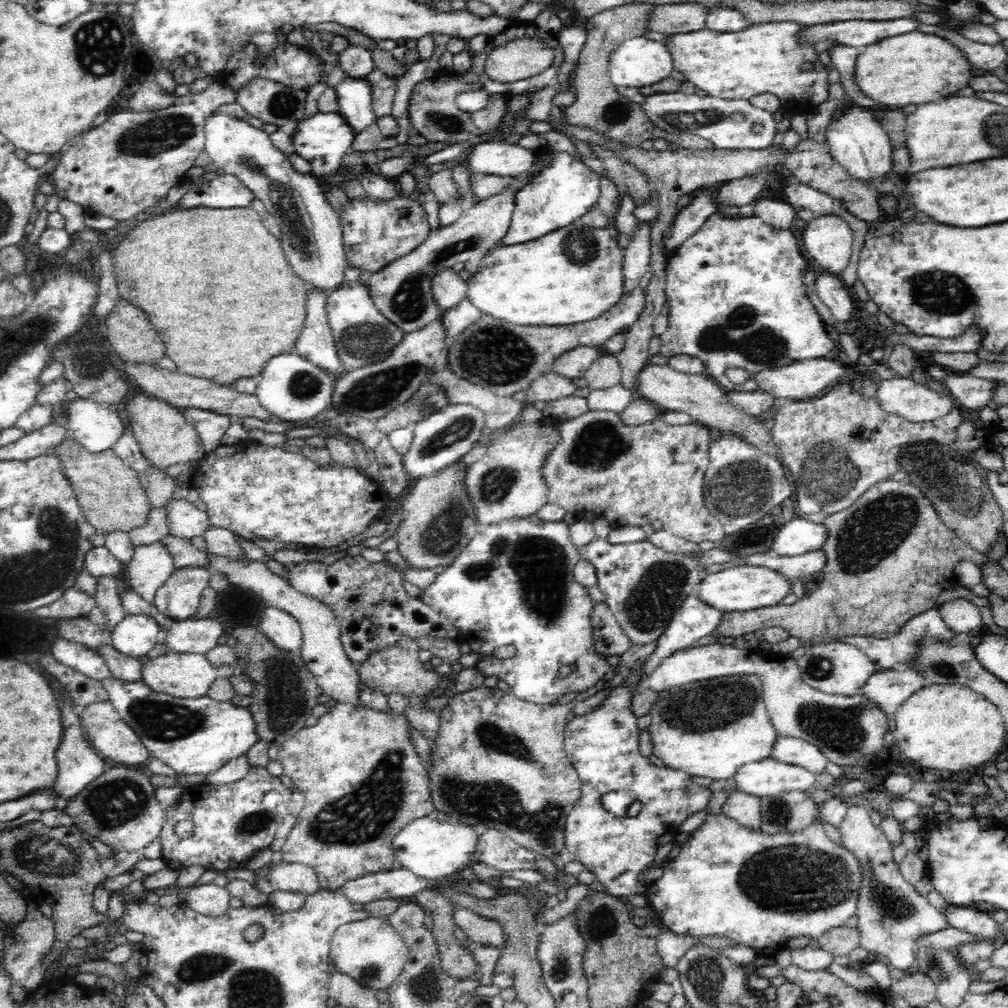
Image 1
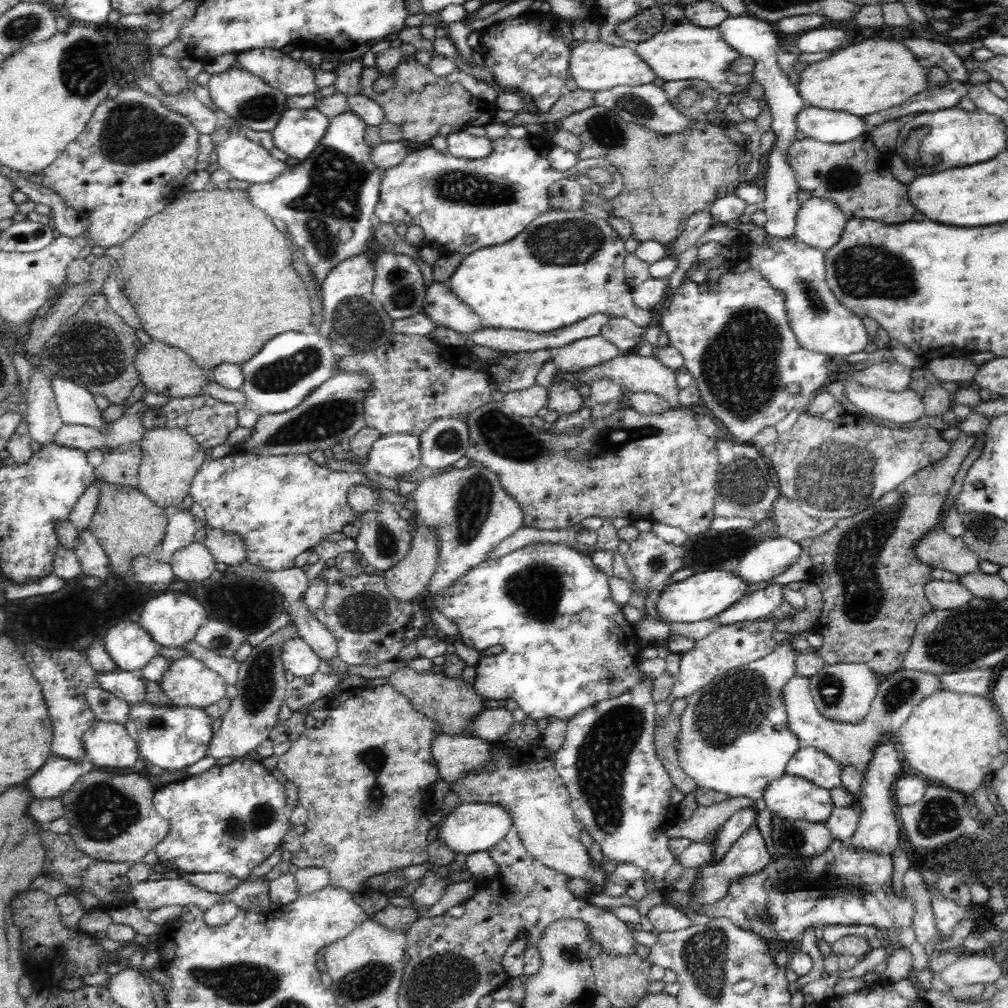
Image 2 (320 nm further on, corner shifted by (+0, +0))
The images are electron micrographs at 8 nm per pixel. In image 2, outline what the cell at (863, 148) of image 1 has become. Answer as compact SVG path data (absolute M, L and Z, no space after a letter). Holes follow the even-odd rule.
M804 107L796 119L797 129L802 134L828 144L848 142L869 132L864 118L834 110Z

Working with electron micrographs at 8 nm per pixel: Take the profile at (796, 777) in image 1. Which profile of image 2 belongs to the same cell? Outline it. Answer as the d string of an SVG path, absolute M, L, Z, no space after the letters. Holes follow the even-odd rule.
M788 773L767 782L763 801L774 818L780 819L806 819L825 824L835 810L830 790Z

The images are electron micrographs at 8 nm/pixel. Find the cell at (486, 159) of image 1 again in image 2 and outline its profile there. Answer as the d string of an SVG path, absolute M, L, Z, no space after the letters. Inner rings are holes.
M466 130L452 131L447 136L447 149L456 158L478 160L491 151L490 139L485 136L473 136Z

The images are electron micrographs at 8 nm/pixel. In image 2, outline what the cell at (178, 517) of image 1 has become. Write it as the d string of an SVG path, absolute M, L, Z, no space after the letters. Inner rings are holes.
M204 527L198 540L210 550L216 562L226 566L240 566L246 562L246 549L243 548L242 537L236 533L222 529Z

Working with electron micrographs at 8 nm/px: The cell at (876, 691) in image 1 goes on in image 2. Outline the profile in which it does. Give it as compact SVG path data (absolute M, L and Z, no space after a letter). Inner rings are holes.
M995 667L940 674L942 690L972 696L988 696L994 686Z

